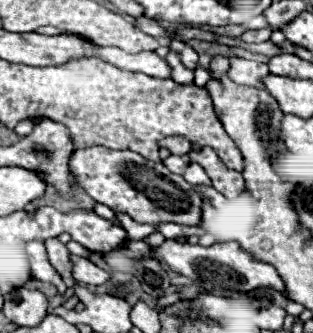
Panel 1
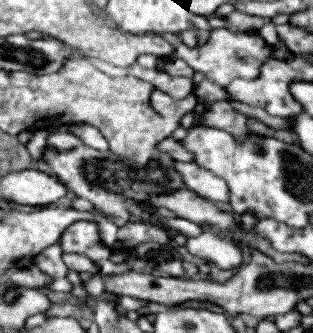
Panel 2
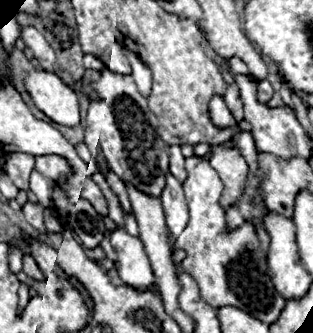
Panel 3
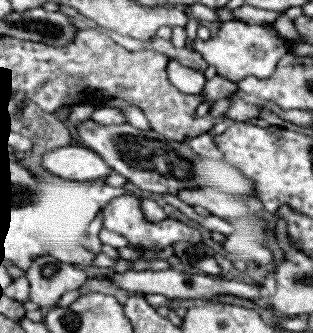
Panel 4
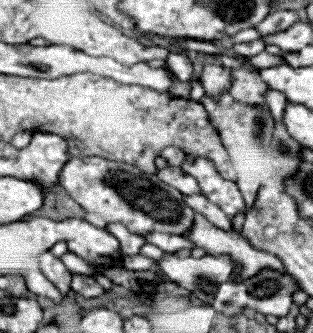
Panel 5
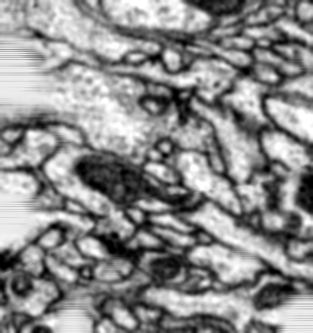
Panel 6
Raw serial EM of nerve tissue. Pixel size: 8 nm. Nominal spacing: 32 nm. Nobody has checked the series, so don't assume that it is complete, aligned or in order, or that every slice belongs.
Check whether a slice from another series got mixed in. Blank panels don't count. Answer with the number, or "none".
none

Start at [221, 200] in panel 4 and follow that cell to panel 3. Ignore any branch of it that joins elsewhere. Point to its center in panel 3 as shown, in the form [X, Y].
[147, 211]

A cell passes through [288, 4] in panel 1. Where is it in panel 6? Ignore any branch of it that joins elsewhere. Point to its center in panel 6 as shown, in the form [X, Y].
[266, 14]

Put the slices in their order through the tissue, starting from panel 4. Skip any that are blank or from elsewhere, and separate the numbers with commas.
4, 2, 3, 6, 5, 1

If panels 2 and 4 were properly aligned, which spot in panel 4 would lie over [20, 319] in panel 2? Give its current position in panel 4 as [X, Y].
[57, 297]

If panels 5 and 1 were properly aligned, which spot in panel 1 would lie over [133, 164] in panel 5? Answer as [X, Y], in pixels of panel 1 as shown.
[138, 151]

